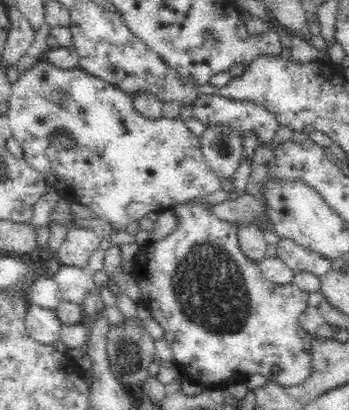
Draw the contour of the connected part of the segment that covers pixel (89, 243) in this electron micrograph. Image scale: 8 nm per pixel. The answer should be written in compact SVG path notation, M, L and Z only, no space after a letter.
M70 225L65 241L56 251L61 264L85 269L89 265L92 253L100 247L100 237L90 228Z

